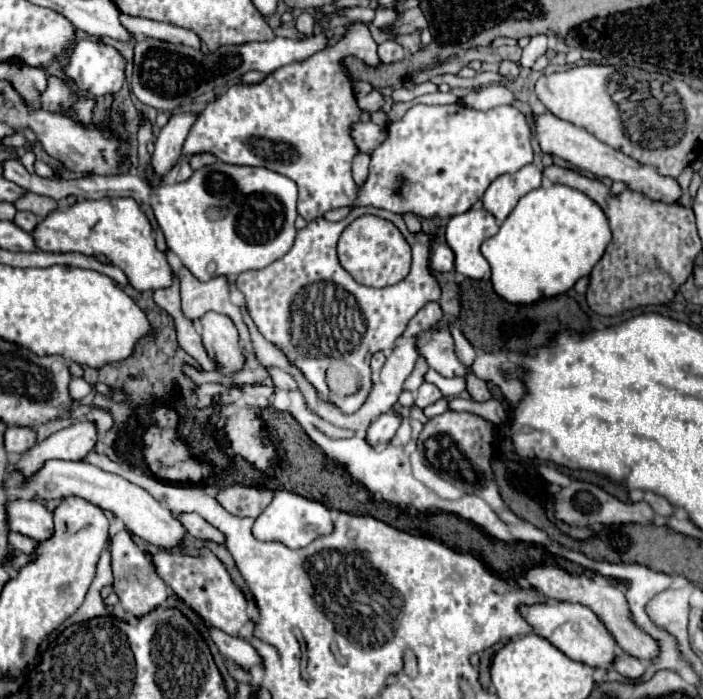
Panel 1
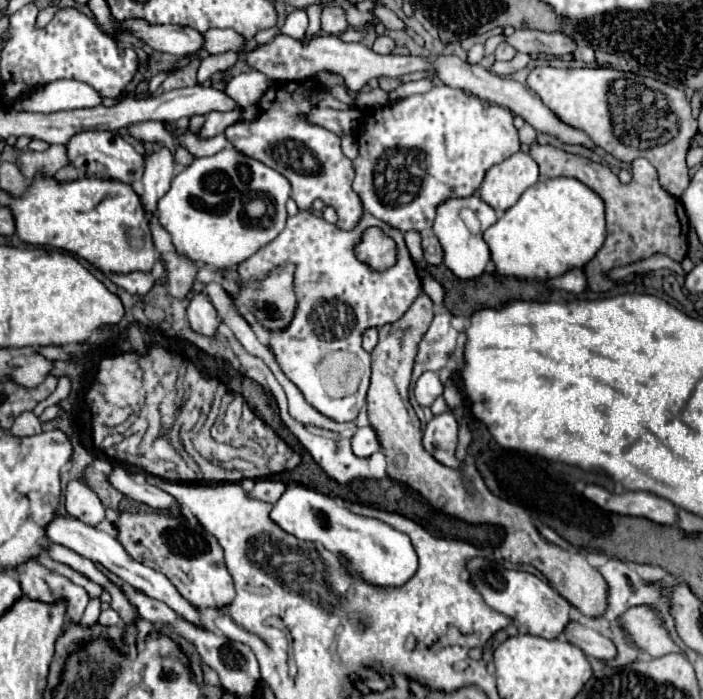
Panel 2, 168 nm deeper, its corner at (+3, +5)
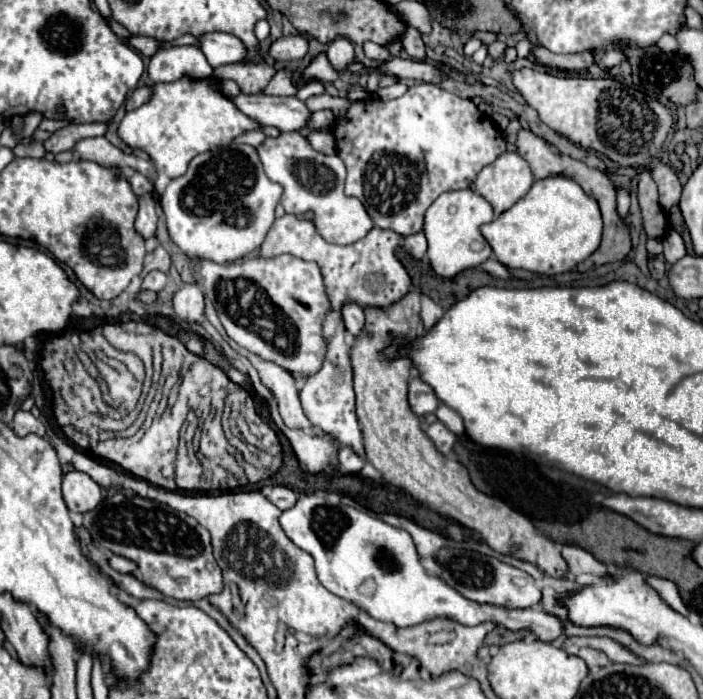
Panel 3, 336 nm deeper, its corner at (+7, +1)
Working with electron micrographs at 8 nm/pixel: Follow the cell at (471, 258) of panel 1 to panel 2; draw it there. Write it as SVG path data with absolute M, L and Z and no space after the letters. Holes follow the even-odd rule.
M471 196L471 198L455 198L455 200L447 200L445 204L441 204L437 208L437 218L435 218L435 224L433 224L433 232L435 236L439 238L441 246L443 246L443 262L445 266L459 278L463 280L469 280L469 278L477 278L481 274L485 273L486 267L489 264L489 248L487 244L483 242L483 232L493 224L497 222L497 214L495 210L485 204L479 196ZM465 210L471 210L479 222L477 230L471 230L469 224L463 220L463 212Z

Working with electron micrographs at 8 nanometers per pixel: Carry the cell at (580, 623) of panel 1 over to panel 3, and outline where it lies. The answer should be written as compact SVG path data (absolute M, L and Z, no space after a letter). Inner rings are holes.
M441 548L435 560L441 566L441 578L451 588L455 588L459 594L463 594L465 598L473 602L497 604L497 606L507 606L507 608L527 608L527 606L539 604L541 600L541 592L537 590L535 580L527 572L515 566L509 566L493 556L459 550L459 548Z

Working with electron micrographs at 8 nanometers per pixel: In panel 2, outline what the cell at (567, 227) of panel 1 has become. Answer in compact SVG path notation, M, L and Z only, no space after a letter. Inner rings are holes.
M561 176L561 178L551 178L551 180L539 180L535 186L527 188L527 190L521 194L521 198L517 200L515 206L511 206L493 226L489 226L489 228L485 230L483 238L485 238L485 242L487 242L489 250L491 250L491 260L493 260L493 264L495 264L497 274L507 276L507 278L519 278L519 280L549 280L549 278L559 278L559 276L567 274L567 272L573 270L573 268L583 268L587 262L591 262L591 260L595 258L595 254L597 254L599 248L603 246L603 242L605 242L605 206L603 206L603 202L601 202L601 198L599 198L597 194L593 194L593 190L589 190L583 182L579 182L579 180L575 180L575 178L563 178L563 176Z

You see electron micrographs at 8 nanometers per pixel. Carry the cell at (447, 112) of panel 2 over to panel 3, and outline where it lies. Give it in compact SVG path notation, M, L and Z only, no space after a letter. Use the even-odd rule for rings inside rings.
M427 82L409 86L409 90L395 100L383 102L373 98L369 104L353 102L345 116L337 118L333 136L337 142L337 154L347 166L345 194L361 200L375 226L393 230L401 236L421 232L425 210L439 194L469 188L479 170L507 150L503 132L489 116L481 114L471 100L459 98Z

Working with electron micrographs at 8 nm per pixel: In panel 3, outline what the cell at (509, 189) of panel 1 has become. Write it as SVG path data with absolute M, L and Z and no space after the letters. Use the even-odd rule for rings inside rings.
M505 152L477 174L475 190L493 206L495 216L499 216L523 198L533 182L529 164L517 152Z

